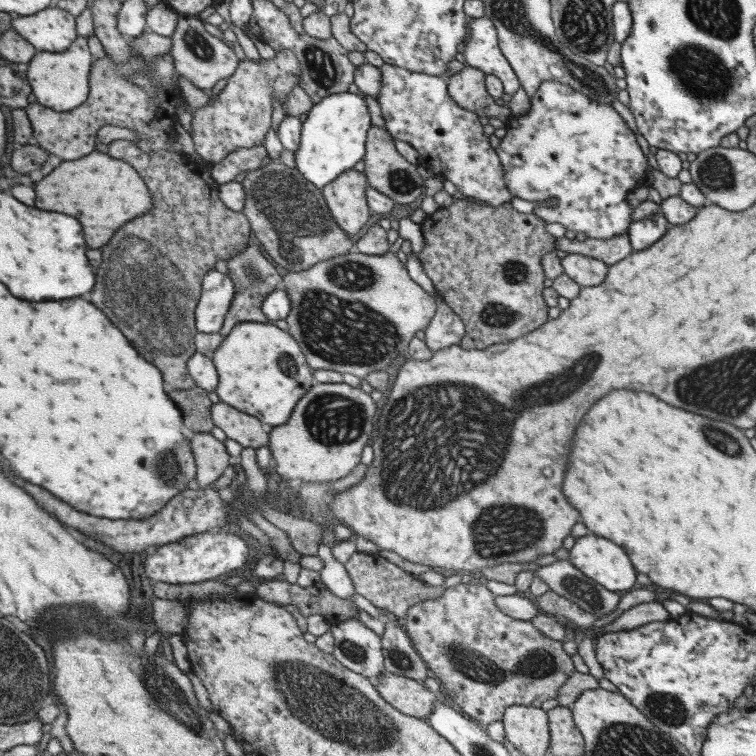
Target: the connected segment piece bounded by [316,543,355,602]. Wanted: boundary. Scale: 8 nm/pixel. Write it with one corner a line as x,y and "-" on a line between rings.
320,543
316,555
323,561
323,566
318,570
323,588
337,598
353,602
351,596
355,594
355,590
352,582
344,566
333,558
330,548

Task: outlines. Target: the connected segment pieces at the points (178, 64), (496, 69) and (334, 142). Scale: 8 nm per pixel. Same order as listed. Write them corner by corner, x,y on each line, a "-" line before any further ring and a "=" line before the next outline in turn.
178,13
177,24
173,34
169,37
171,48
167,53
173,58
173,64
178,76
189,80
193,86
209,93
221,78
227,78
235,72
238,65
235,53
215,36
211,36
196,16
187,16
=
484,17
475,18
469,22
467,31
462,53
465,65
478,68
486,75
498,78
505,94
513,94
519,90
520,84
516,74
498,48
493,23
=
345,91
324,96
309,109
307,118
300,126
300,141
293,152
295,169
318,189
323,188
341,172
362,160
369,127
369,112
360,94

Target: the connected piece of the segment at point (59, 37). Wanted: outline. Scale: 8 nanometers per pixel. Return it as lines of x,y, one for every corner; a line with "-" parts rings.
57,7
45,8
29,16
17,15
11,24
36,51
63,52
77,37
74,17

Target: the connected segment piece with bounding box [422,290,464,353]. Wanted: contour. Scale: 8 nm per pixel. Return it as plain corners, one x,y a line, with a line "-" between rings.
434,291
435,314
422,330
425,346
433,353
440,348
457,345
464,335
464,324
458,314
448,307
441,294

